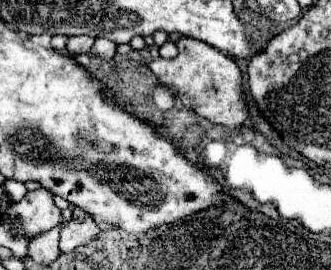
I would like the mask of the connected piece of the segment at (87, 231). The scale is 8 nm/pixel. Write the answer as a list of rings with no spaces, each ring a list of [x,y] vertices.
[[[74,208],[72,218],[74,220],[70,220],[60,232],[60,252],[62,254],[72,252],[74,248],[90,242],[90,238],[96,238],[98,234],[96,222],[82,208]]]

